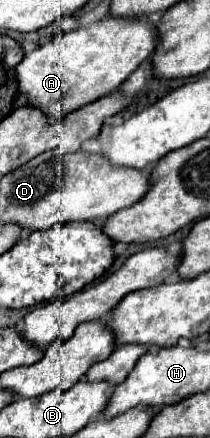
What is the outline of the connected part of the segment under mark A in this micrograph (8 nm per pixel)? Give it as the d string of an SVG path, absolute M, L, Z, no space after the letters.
M104 17L96 23L90 23L78 31L68 31L48 43L44 43L40 49L28 53L16 67L18 77L18 95L22 93L26 97L24 105L30 105L44 115L50 117L50 121L64 119L68 113L84 107L86 103L92 103L100 97L106 97L114 93L122 81L144 61L150 57L150 53L156 47L156 27L150 25L144 19L118 19L118 17Z

